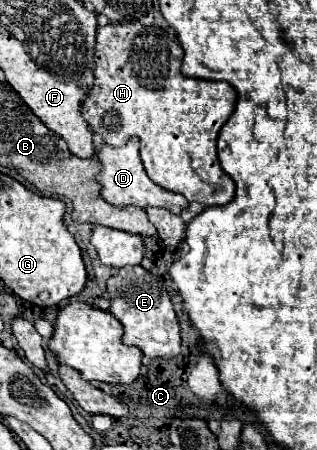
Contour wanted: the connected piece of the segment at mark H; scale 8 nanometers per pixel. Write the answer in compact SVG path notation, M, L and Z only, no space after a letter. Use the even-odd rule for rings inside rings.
M108 23L108 27L98 27L94 53L96 79L92 91L84 99L82 115L90 129L112 147L122 147L130 141L130 137L140 137L144 169L156 185L184 195L190 203L202 201L204 205L224 205L234 199L234 181L218 165L216 137L220 127L234 111L236 91L228 83L180 75L182 55L184 51L180 43L168 37L168 33L156 25L144 27L142 23ZM166 63L168 75L154 75L154 71L160 71L160 67L166 67Z

